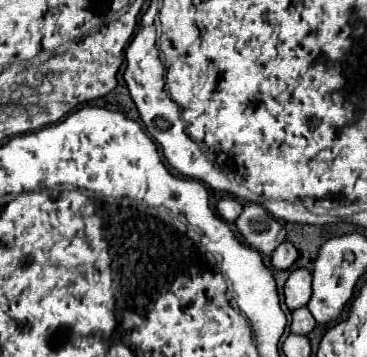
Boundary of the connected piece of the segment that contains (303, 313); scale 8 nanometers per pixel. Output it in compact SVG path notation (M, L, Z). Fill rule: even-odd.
M306 307L296 309L292 313L292 325L290 325L290 329L292 329L294 335L308 335L314 329L314 325L316 325L316 321L314 321L314 317L310 315L310 311Z

